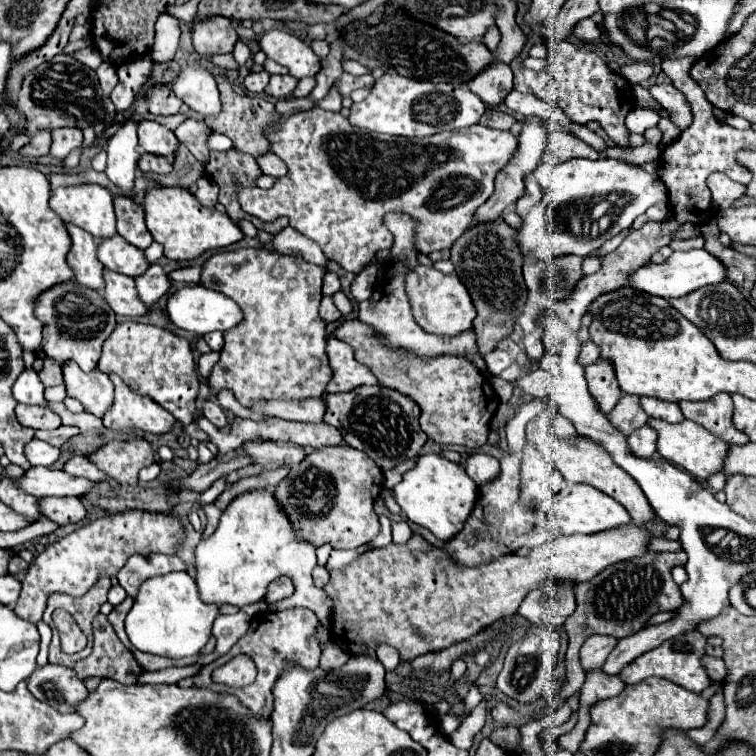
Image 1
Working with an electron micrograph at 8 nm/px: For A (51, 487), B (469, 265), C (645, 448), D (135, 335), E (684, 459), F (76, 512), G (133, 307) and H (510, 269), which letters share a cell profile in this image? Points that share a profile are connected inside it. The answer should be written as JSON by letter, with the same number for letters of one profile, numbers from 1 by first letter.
{"A":1,"B":2,"C":3,"D":4,"E":5,"F":6,"G":7,"H":2}

